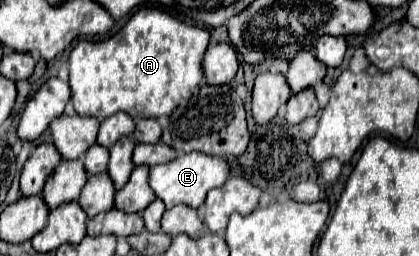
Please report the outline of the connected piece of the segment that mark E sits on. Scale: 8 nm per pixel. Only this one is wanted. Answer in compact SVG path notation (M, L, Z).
M184 153L174 161L154 165L150 169L150 187L154 189L156 197L166 203L166 209L172 209L178 203L200 207L206 201L206 193L214 187L222 187L230 177L230 165L224 157L210 157L206 153Z

